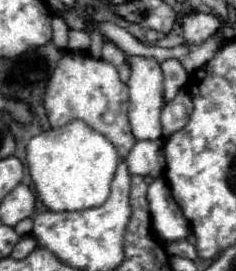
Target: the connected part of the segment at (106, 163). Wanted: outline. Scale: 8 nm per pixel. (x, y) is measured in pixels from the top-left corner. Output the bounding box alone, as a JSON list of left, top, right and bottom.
[27,121,119,211]

